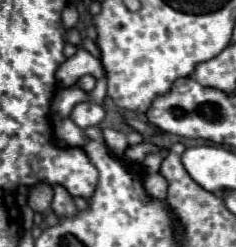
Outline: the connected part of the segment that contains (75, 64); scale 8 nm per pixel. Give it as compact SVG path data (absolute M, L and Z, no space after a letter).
M78 49L76 55L72 55L70 59L66 59L58 71L56 71L56 79L62 87L72 87L82 75L94 75L96 79L100 79L104 75L104 67L102 63L92 57L86 49Z

